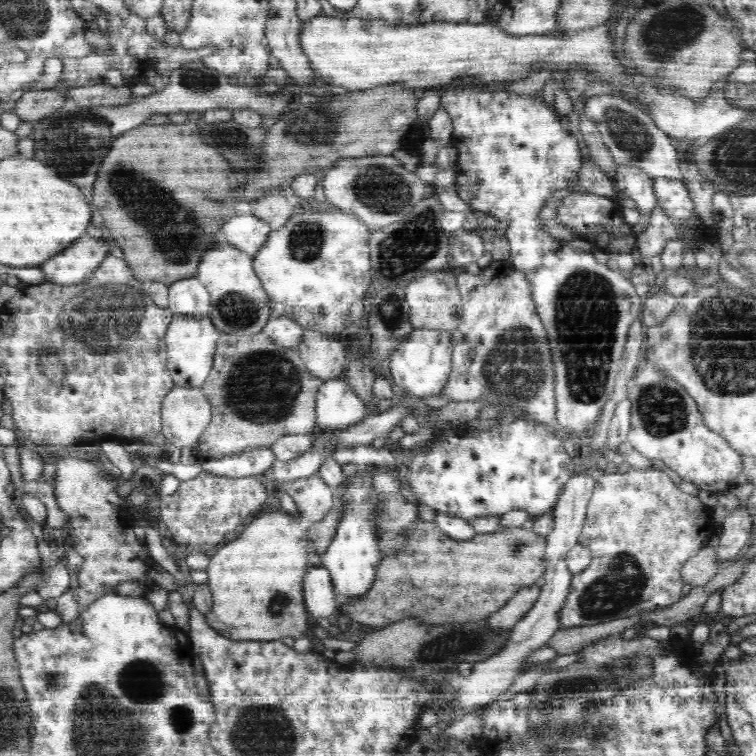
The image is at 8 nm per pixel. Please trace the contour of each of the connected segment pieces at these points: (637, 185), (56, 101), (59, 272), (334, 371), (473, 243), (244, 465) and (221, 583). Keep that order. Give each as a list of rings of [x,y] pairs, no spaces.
[[[619,165],[613,176],[616,190],[621,190],[623,197],[632,198],[636,202],[639,214],[652,214],[657,198],[651,176],[635,166]]]
[[[56,89],[31,90],[25,92],[14,104],[12,112],[24,122],[37,124],[45,116],[62,109],[64,93]]]
[[[87,234],[82,236],[76,240],[76,244],[42,264],[45,280],[64,286],[83,283],[108,256],[111,241],[108,238],[92,238]]]
[[[305,329],[302,344],[296,347],[310,373],[323,381],[339,379],[347,364],[346,344]]]
[[[462,228],[451,236],[450,258],[452,258],[454,266],[467,267],[472,262],[476,262],[484,251],[482,237],[475,232],[475,229],[464,232],[464,228]]]
[[[257,447],[246,448],[240,454],[203,459],[201,467],[204,471],[215,475],[242,478],[252,475],[262,476],[272,468],[274,462],[276,458],[270,447]]]
[[[276,510],[252,519],[236,540],[214,552],[205,570],[213,594],[212,610],[205,614],[210,628],[230,640],[271,641],[309,634],[302,588],[282,586],[300,578],[303,582],[308,566],[308,541],[305,524],[290,513]]]

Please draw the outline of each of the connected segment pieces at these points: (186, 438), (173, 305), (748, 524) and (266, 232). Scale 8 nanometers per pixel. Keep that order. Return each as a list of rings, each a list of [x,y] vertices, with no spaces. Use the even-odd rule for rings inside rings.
[[[174,385],[161,406],[161,433],[166,443],[180,449],[196,447],[213,416],[202,388]]]
[[[196,277],[173,282],[169,286],[168,308],[176,315],[201,316],[209,314],[211,298],[204,283]]]
[[[740,505],[724,520],[719,530],[719,544],[715,548],[717,562],[721,565],[732,560],[746,546],[749,533],[753,529],[753,517],[747,506]]]
[[[246,209],[225,220],[223,233],[232,246],[249,255],[256,254],[268,240],[272,227]]]

